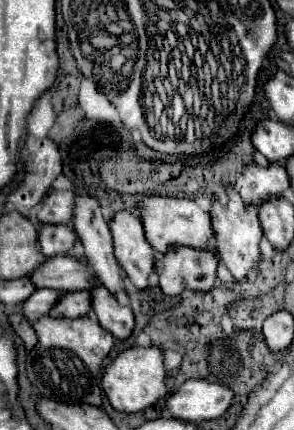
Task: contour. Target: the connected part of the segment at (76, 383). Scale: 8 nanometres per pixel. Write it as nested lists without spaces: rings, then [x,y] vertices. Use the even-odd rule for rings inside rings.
[[[41,317],[33,323],[39,345],[37,357],[27,365],[29,381],[39,389],[39,393],[47,399],[65,403],[65,405],[95,405],[101,407],[103,389],[101,389],[101,365],[105,357],[111,353],[115,339],[107,329],[103,329],[97,319],[81,317],[81,319],[53,319]],[[45,357],[45,365],[43,365]]]

